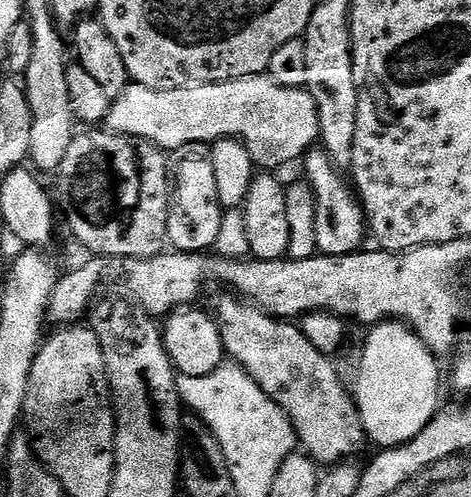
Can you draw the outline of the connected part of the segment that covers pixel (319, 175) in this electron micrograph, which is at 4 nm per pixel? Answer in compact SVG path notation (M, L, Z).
M312 148L303 155L301 167L305 173L306 182L313 188L317 200L317 251L323 256L342 256L354 254L360 249L363 234L368 233L369 227L365 221L363 203L352 183L347 182L342 173L331 162L331 157L322 148Z

